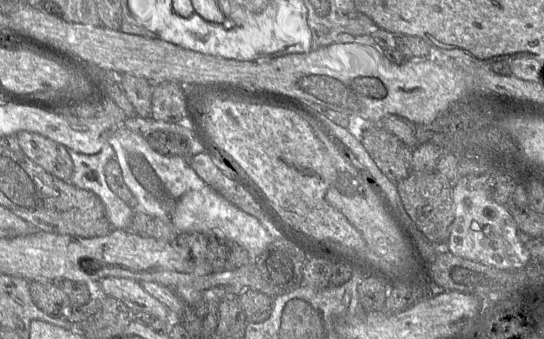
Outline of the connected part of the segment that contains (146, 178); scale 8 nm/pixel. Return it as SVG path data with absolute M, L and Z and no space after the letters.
M121 125L108 138L109 144L116 153L116 159L121 167L122 176L133 195L138 201L138 209L144 210L162 221L170 223L178 233L203 232L212 234L220 240L236 242L245 247L253 258L258 257L275 238L272 237L261 222L254 216L242 211L221 194L215 191L198 174L191 165L181 156L166 156L155 151L142 135L130 131Z

